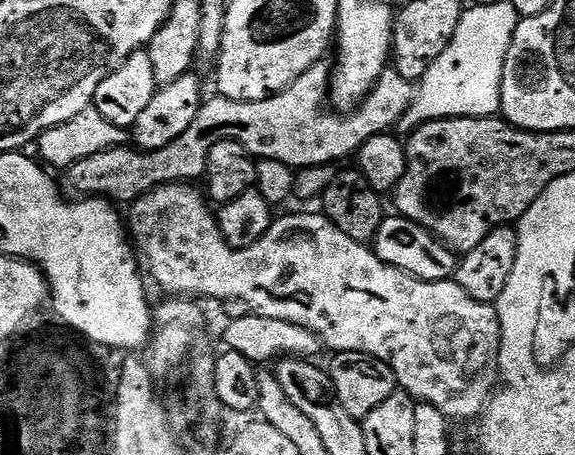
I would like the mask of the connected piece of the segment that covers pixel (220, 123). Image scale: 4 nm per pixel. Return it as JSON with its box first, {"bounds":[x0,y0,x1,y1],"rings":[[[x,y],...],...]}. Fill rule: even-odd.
{"bounds":[64,60,415,203],"rings":[[[325,60],[317,61],[284,91],[263,101],[233,101],[214,95],[211,101],[210,98],[203,100],[188,131],[184,131],[180,139],[172,139],[168,147],[143,151],[129,144],[118,145],[80,159],[65,170],[64,177],[78,192],[75,194],[101,195],[115,202],[133,203],[157,185],[197,182],[206,172],[208,151],[221,141],[235,141],[255,159],[278,161],[300,171],[353,156],[368,139],[390,133],[414,102],[415,86],[393,67],[387,67],[358,108],[343,113],[331,111],[328,94],[332,69],[326,64]]]}

